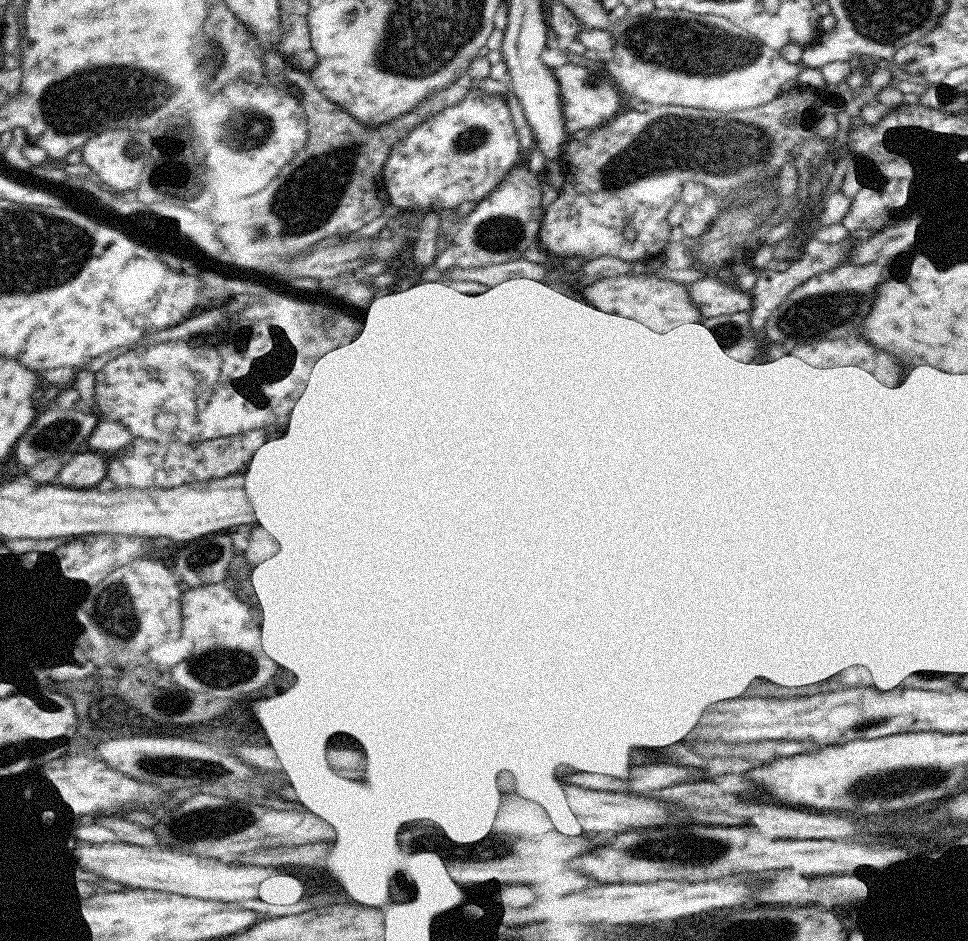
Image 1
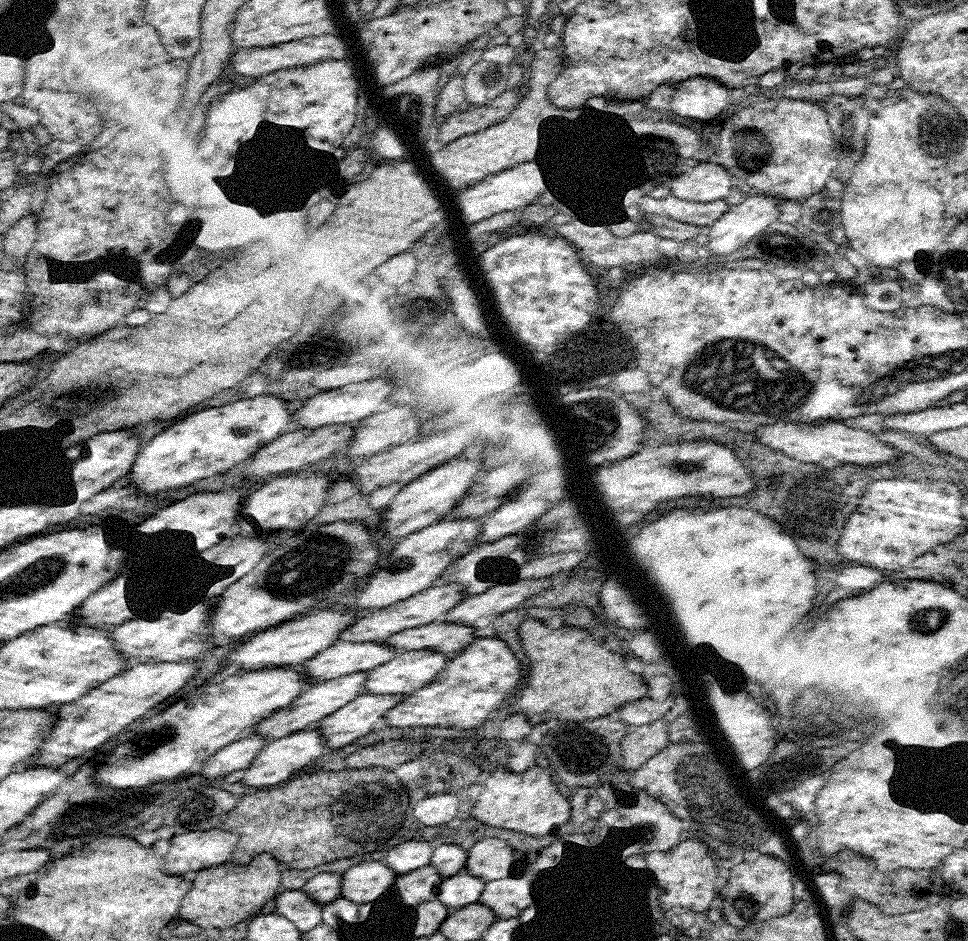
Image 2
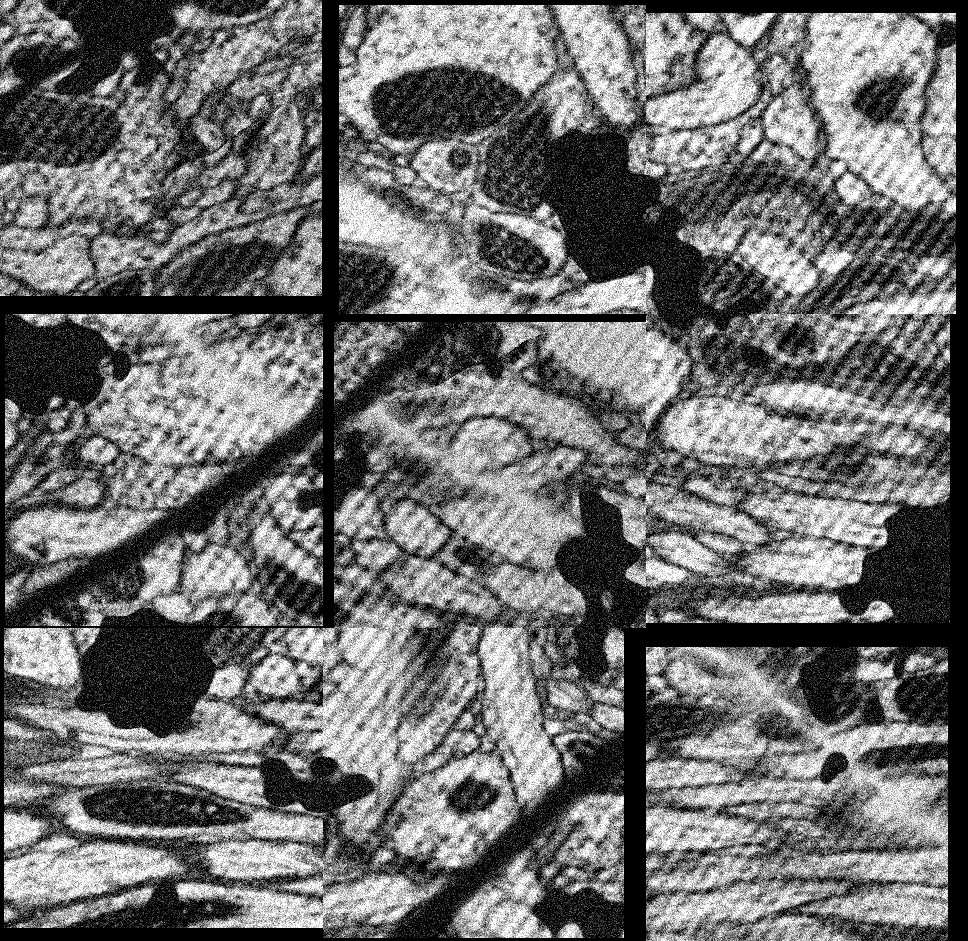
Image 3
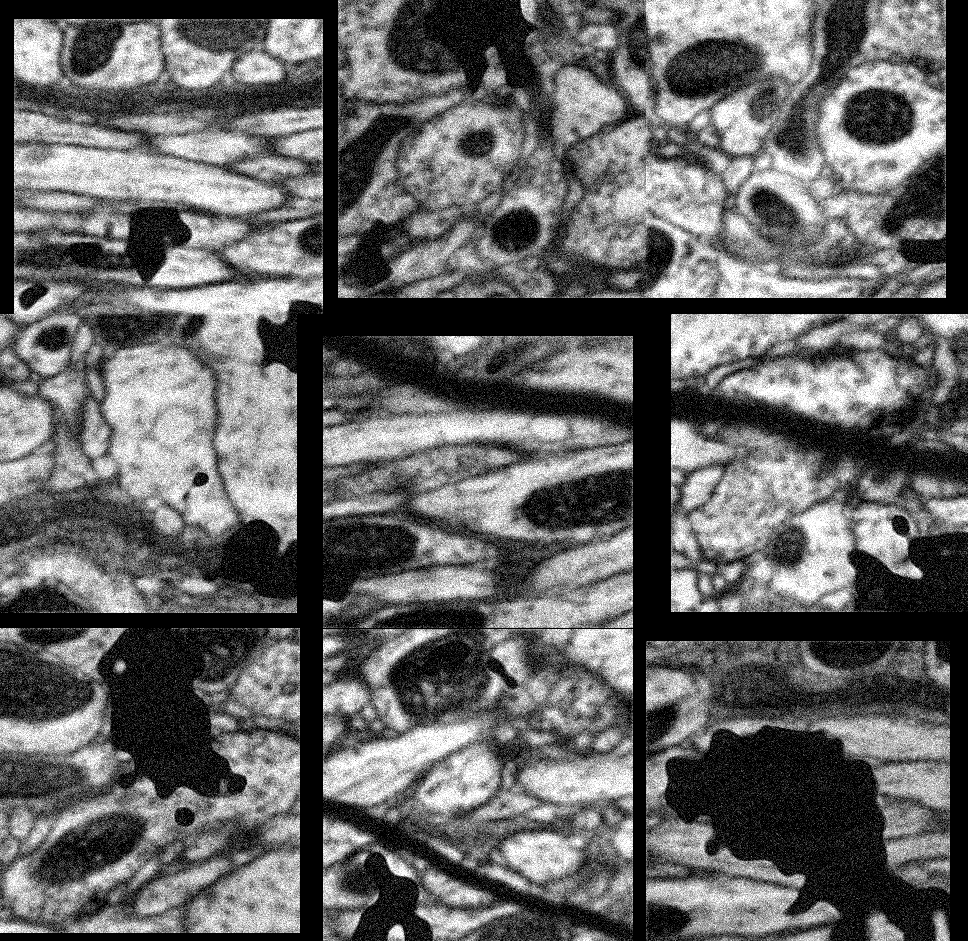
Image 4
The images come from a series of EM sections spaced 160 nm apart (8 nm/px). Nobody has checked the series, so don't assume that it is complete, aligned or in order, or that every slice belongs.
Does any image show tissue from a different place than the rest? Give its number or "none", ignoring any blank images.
2

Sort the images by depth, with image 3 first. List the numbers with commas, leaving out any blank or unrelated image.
3, 1, 4

